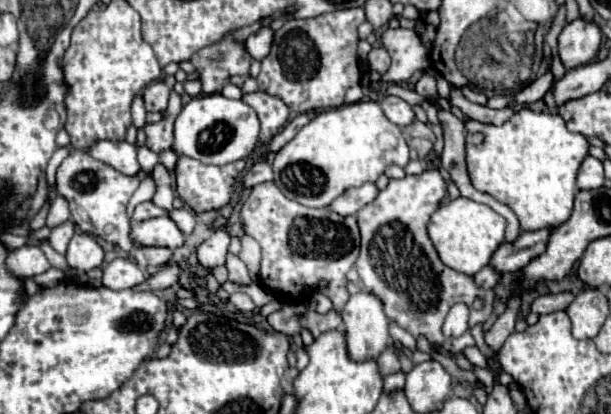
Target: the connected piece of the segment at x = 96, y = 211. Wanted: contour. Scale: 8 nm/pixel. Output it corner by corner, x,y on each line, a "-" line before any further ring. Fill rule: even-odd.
71,150
57,170
57,194
67,198
71,208
71,218
83,232
99,236
114,245
119,244
123,252
131,254
133,240
129,236
131,226
127,222
125,210
127,210
129,198
147,176
153,176
153,174
139,170
133,178
129,178
119,170
111,168
109,164
93,160
85,150

